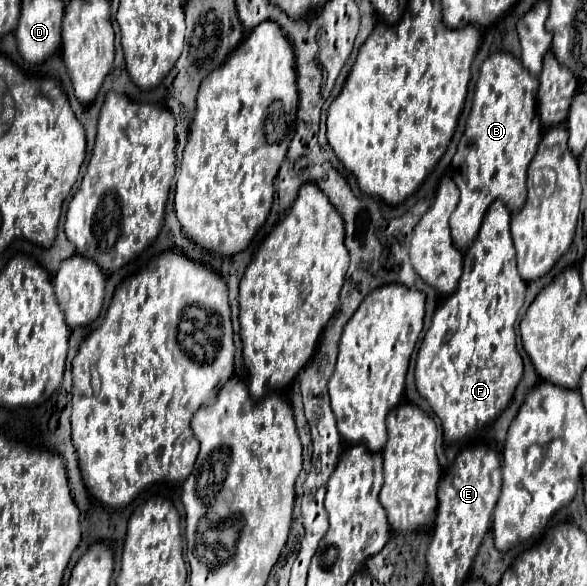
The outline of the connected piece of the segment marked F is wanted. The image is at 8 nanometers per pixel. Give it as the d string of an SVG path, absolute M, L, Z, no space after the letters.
M493 202L489 206L481 230L473 240L473 246L463 258L463 276L457 290L443 300L437 308L431 328L427 330L415 362L415 384L419 394L431 404L433 412L441 418L443 436L447 442L455 442L467 436L479 434L487 424L491 424L513 398L513 390L521 380L523 362L515 346L515 320L525 300L525 282L517 272L515 250L509 232L511 210Z

